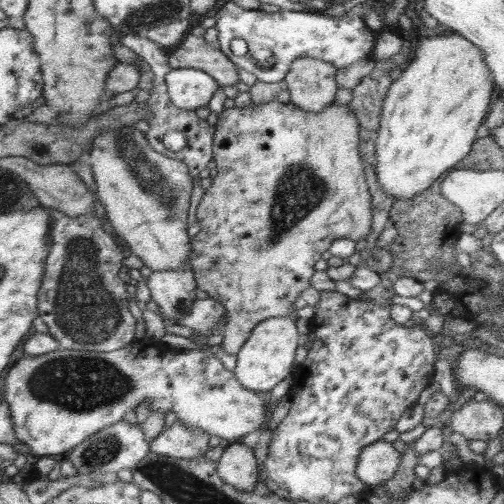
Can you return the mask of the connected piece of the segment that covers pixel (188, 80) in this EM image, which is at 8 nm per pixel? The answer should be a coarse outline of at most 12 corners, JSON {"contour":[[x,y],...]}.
{"contour":[[171,69],[171,101],[187,111],[206,106],[220,86],[206,72]]}

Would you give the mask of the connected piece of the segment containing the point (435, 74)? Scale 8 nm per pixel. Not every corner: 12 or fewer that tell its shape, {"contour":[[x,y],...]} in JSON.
{"contour":[[427,37],[383,103],[376,182],[424,193],[472,150],[494,82]]}

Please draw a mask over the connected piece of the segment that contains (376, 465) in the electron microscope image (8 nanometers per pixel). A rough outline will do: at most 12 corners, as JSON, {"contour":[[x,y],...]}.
{"contour":[[391,442],[362,448],[356,475],[382,486],[403,454]]}

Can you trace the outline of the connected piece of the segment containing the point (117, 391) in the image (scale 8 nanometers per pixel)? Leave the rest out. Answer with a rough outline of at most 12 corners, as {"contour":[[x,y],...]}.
{"contour":[[146,336],[23,356],[14,434],[63,458],[140,404],[237,442],[262,396],[209,349]]}

